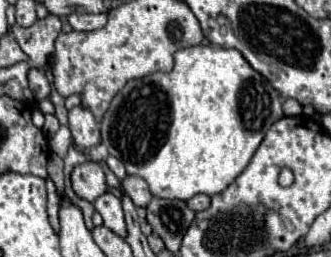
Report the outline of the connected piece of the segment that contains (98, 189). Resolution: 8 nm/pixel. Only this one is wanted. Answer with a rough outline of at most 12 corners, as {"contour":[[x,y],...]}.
{"contour":[[85,161],[75,167],[75,193],[95,201],[107,191],[101,165]]}

